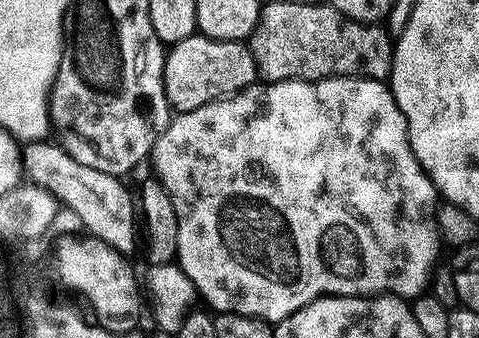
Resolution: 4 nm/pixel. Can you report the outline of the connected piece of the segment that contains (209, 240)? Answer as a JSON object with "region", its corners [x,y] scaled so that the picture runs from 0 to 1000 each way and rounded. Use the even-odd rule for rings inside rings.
{"region":[[[693,225],[687,237],[593,237],[580,249],[559,243],[532,243],[524,257],[493,272],[486,284],[474,284],[466,296],[443,296],[436,308],[363,340],[355,352],[353,370],[344,379],[344,393],[324,420],[315,453],[315,476],[326,530],[342,544],[349,574],[357,586],[357,609],[365,609],[365,645],[370,648],[370,751],[367,778],[376,781],[378,796],[390,811],[390,822],[403,837],[409,873],[420,876],[438,899],[434,908],[447,926],[497,923],[509,935],[537,935],[545,947],[576,953],[595,947],[616,917],[647,899],[651,888],[664,888],[668,876],[793,876],[797,870],[818,870],[839,882],[860,882],[881,873],[898,849],[900,820],[906,793],[916,778],[912,743],[925,734],[925,725],[912,695],[912,654],[908,648],[908,618],[916,604],[916,571],[912,553],[904,544],[904,530],[883,503],[883,491],[866,467],[866,456],[854,429],[854,388],[846,340],[833,325],[833,314],[820,287],[820,263],[810,246],[791,237],[766,237],[749,225]]]}

